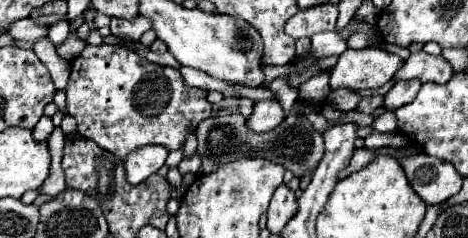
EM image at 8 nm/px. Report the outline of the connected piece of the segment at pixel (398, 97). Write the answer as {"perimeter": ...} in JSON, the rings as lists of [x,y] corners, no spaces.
{"perimeter":[[[405,80],[405,82],[397,82],[387,94],[385,94],[385,108],[389,110],[397,110],[409,102],[415,100],[417,92],[421,88],[421,82],[417,80]]]}

